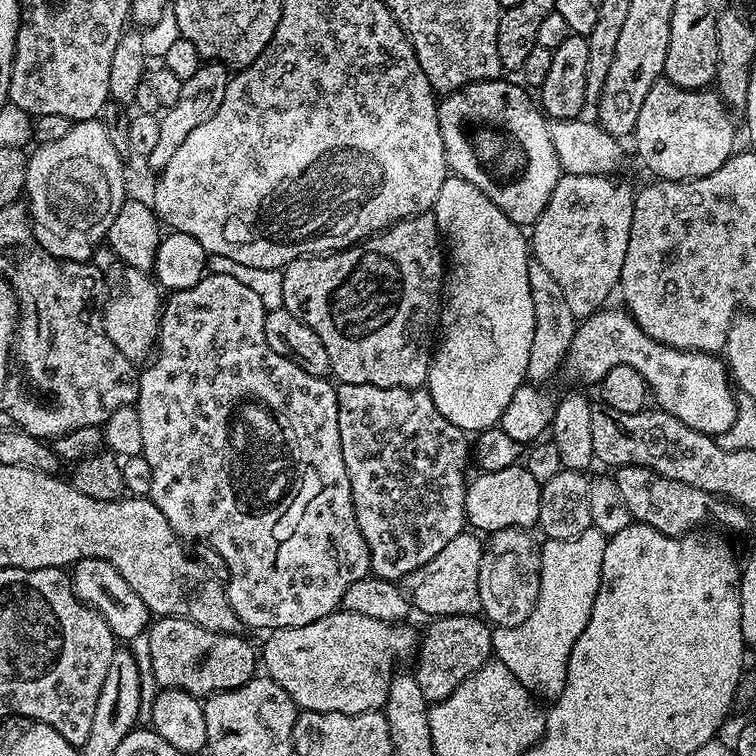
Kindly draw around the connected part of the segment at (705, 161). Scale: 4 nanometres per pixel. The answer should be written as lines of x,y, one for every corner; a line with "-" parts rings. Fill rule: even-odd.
661,78
654,86
650,86
650,94
646,94
646,102
642,102
642,111
638,114
634,133
636,152
640,155
641,162
653,172
653,177
661,180
697,180
709,176
734,155
734,149
737,147
736,124
731,115
733,116
733,113
719,92
679,88
667,78

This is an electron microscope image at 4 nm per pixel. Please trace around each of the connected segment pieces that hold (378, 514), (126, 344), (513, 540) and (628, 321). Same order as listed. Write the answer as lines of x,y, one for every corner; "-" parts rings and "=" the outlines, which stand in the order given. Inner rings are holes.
337,383
335,390
338,398
338,438
342,446
342,462
346,462
346,474
350,478
350,490
352,491
358,530
362,530
362,538
366,538
366,546
370,554
371,575
393,582
403,581
405,576
418,570
418,566
426,566
426,562
430,562
430,558
434,558
434,554
438,554
453,538
458,538
460,532
465,531
466,479
464,480
464,467
470,464
469,433
454,426
454,422
442,418
442,414
438,414
438,406
434,406
434,398
424,388
383,388
382,386
=
125,267
123,271
120,276
120,293
102,308
104,333
127,360
144,362
153,355
160,335
162,289
149,273
130,267
=
507,528
491,533
484,544
482,566
478,566
480,612
497,628
522,626
538,602
540,589
540,550
533,533
526,528
=
612,307
579,321
564,359
563,375
580,384
596,386
614,366
634,366
646,378
655,407
713,438
731,430
736,418
737,393
727,363
711,352
683,352
666,346
643,332
627,311

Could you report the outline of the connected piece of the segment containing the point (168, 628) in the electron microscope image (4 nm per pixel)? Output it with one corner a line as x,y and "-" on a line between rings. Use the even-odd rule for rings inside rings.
177,616
159,617
159,619
147,629
146,635
150,642
151,679
153,681
157,680
157,685
159,685
160,688
177,688
183,692
188,692
191,696
207,698
213,696
215,692
234,690
257,675
257,649
255,652
255,650
252,649
251,642
243,640
243,635
206,630
206,626
198,626
186,618
178,618

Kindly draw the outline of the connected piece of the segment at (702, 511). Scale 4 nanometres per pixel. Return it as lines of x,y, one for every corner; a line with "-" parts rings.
626,466
615,469
614,475
633,521
650,526
667,536
695,533
699,529
696,527
707,518
708,512
712,512
713,518
724,528
744,528
748,524
749,517
745,509
735,503
717,502
709,493
698,490
698,486
686,486
686,482
666,478
649,468

